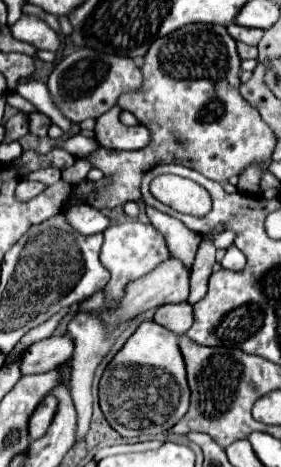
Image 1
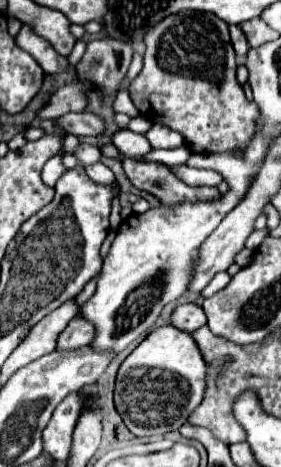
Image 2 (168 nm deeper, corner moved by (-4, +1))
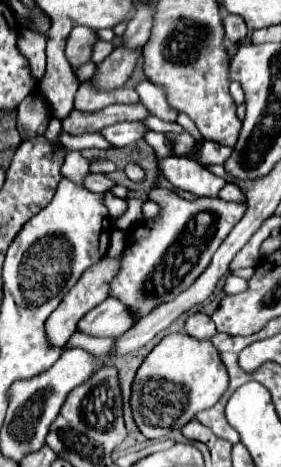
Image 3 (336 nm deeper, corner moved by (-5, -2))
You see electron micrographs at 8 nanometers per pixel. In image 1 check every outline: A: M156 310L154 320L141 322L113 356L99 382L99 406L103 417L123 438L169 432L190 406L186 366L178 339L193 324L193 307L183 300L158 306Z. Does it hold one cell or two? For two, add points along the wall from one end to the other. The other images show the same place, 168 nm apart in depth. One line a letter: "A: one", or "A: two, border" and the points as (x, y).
A: two, border (153, 321), (170, 329), (179, 337)

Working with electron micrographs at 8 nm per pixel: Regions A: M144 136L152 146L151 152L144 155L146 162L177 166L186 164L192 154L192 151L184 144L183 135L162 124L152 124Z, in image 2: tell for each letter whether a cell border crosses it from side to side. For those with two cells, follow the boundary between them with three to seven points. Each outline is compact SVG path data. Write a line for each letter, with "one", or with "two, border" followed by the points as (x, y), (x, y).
A: two, border (184, 145), (167, 149), (152, 149)

